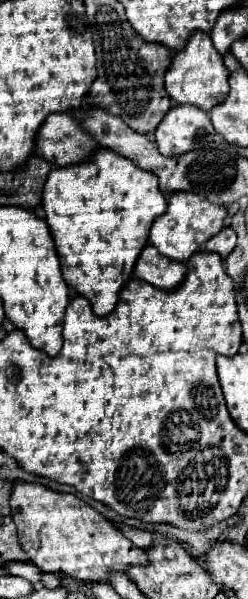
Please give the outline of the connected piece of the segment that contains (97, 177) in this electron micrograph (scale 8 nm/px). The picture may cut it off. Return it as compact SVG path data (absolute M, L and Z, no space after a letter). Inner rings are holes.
M99 149L99 157L95 157L95 161L87 161L87 165L59 167L49 173L43 189L43 209L47 213L47 225L55 241L59 261L63 261L63 277L67 285L91 303L95 315L109 315L119 301L119 289L123 289L133 275L139 253L149 243L149 229L153 221L167 211L167 197L161 193L155 177L151 177L151 173L143 173L143 169L139 169L133 161L127 161L111 149Z

